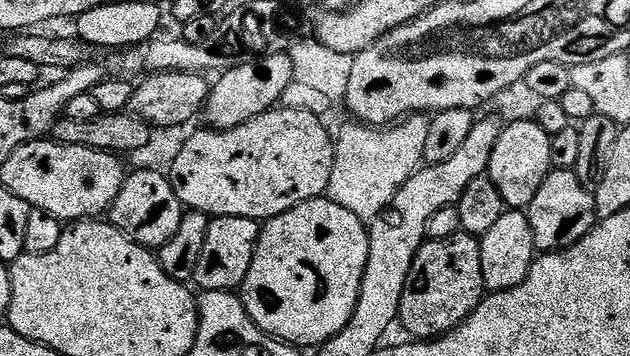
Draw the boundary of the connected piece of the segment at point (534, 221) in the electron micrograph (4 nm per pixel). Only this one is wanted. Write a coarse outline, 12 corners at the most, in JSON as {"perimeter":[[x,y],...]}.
{"perimeter":[[574,171],[545,177],[525,208],[540,252],[595,228],[595,197]]}

